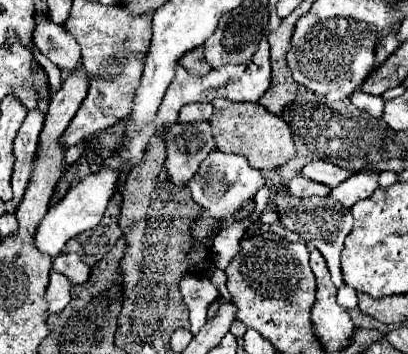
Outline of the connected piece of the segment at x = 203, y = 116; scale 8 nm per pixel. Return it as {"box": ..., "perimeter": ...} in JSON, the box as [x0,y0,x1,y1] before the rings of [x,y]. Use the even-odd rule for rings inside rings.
{"box":[179,103,213,123],"perimeter":[[[191,103],[179,111],[179,123],[199,123],[211,121],[213,105],[211,103]]]}

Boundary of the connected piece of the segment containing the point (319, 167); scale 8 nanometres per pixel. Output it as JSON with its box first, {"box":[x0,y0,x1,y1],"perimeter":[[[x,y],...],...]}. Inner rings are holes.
{"box":[301,161,355,187],"perimeter":[[[315,161],[303,167],[301,171],[305,177],[317,181],[317,183],[325,183],[327,187],[337,187],[339,183],[343,183],[345,179],[349,179],[351,175],[355,175],[355,171],[343,169],[339,165],[333,163],[325,163],[325,161]]]}

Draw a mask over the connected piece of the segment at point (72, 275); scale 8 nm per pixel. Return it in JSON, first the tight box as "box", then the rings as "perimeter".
{"box":[53,253,91,285],"perimeter":[[[63,253],[53,259],[53,269],[65,277],[69,277],[71,283],[83,285],[85,279],[89,279],[91,269],[79,259],[77,253]]]}

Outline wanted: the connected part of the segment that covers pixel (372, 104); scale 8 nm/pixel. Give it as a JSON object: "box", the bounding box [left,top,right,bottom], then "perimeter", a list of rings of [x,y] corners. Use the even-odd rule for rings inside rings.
{"box":[351,91,383,117],"perimeter":[[[355,91],[351,95],[351,103],[357,109],[369,113],[371,117],[381,117],[381,113],[383,113],[383,99],[381,97],[375,97],[375,95],[367,95],[363,91]]]}

